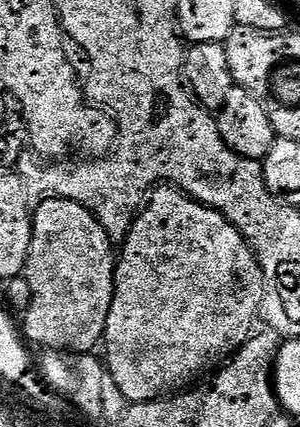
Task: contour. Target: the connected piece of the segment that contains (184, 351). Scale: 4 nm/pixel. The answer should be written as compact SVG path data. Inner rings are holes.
M168 184L158 185L148 195L143 209L134 218L133 227L129 229L129 235L119 250L117 273L113 276L113 303L111 304L111 312L107 316L107 328L103 339L103 351L105 350L103 362L107 367L107 374L114 378L115 383L119 386L119 391L129 404L154 402L157 398L172 396L184 391L198 381L196 378L208 366L214 365L213 367L216 367L226 356L241 349L241 345L254 333L255 327L253 325L259 322L261 305L265 295L265 277L261 271L261 265L257 263L256 254L245 241L245 237L237 231L236 226L232 226L217 210L204 206L201 202L196 202L184 190Z

